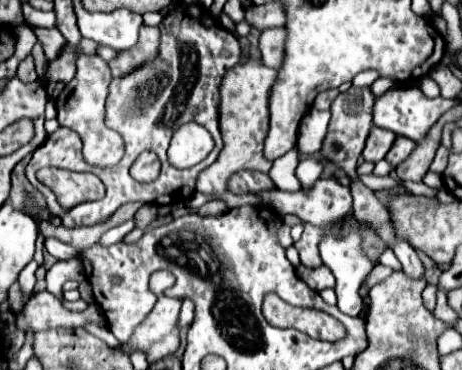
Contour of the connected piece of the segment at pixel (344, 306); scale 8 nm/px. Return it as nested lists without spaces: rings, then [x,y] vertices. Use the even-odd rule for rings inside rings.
[[[357,233],[345,239],[333,239],[331,235],[321,241],[319,253],[323,263],[333,271],[337,279],[337,307],[341,313],[349,317],[359,317],[363,309],[363,301],[359,295],[359,287],[365,275],[373,269],[369,259],[361,255],[361,237]]]

